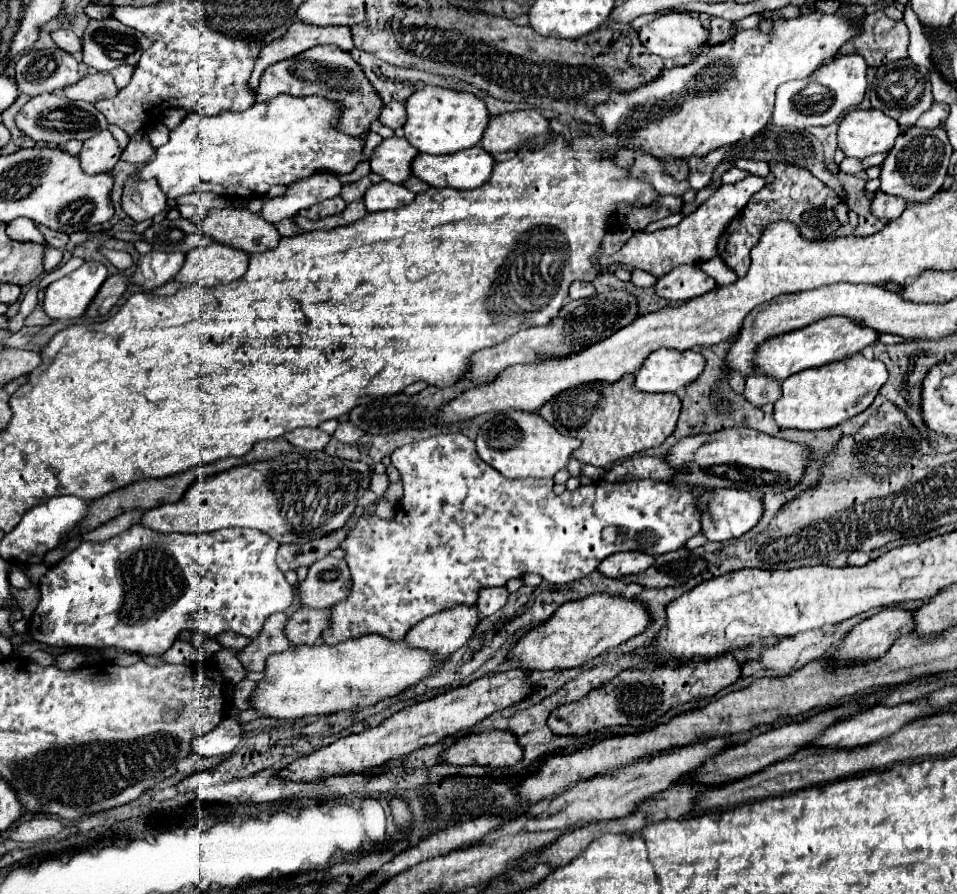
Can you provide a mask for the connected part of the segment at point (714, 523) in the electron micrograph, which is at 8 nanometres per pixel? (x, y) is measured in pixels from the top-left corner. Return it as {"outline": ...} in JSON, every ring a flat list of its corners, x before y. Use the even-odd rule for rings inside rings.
{"outline":[[712,488,698,496,698,508,700,508,700,522,702,522,702,534,708,540,714,542,726,542,732,538,740,538,744,532,752,530,756,522,760,520,764,506,762,500,746,490,736,488]]}

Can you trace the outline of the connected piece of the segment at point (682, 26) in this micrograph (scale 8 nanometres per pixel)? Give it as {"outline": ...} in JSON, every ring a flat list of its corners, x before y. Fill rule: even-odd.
{"outline":[[664,14,638,30,642,46,662,58,676,58,706,44,708,32,690,14]]}

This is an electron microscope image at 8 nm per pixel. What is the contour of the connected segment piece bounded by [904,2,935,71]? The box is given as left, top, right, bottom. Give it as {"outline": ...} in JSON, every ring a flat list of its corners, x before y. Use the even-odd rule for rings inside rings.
{"outline":[[906,2,906,10,904,10,904,22,910,30,910,46,908,46,908,56,912,58,914,64,924,66,928,71,935,70,933,62,933,54,931,42,927,33,922,28,916,12,912,12,910,2]]}

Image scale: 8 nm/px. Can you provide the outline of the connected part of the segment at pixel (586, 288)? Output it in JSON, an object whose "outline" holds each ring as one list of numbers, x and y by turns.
{"outline":[[578,280,578,282,572,282,572,286,570,286,570,298,572,298,572,300,588,298,588,296,592,296,592,294,594,294,592,282,582,282,582,280]]}

